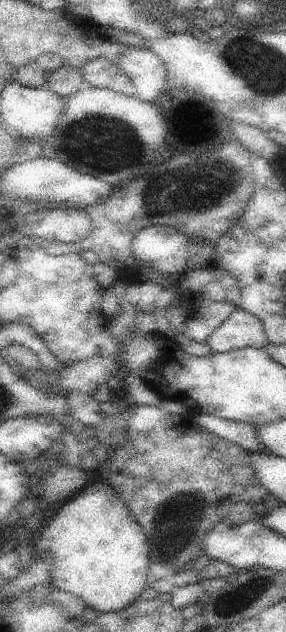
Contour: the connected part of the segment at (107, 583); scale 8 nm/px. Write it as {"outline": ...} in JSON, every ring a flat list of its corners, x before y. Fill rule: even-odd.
{"outline":[[91,480,92,486,86,486,82,489,80,494,77,494,72,500,66,503,63,508,60,509,58,514,48,523,48,526,43,532,38,534,34,539,32,546,38,555,48,554,51,558,51,583,55,589,68,593,75,594,85,602,86,606,92,607,100,613,107,613,110,611,119,611,127,606,130,606,136,599,144,592,147,587,147,574,149,573,150,564,150,545,148,544,148,538,146,538,143,528,140,523,132,516,126,501,112,488,112,485,108,482,101,482,97,480]]}

